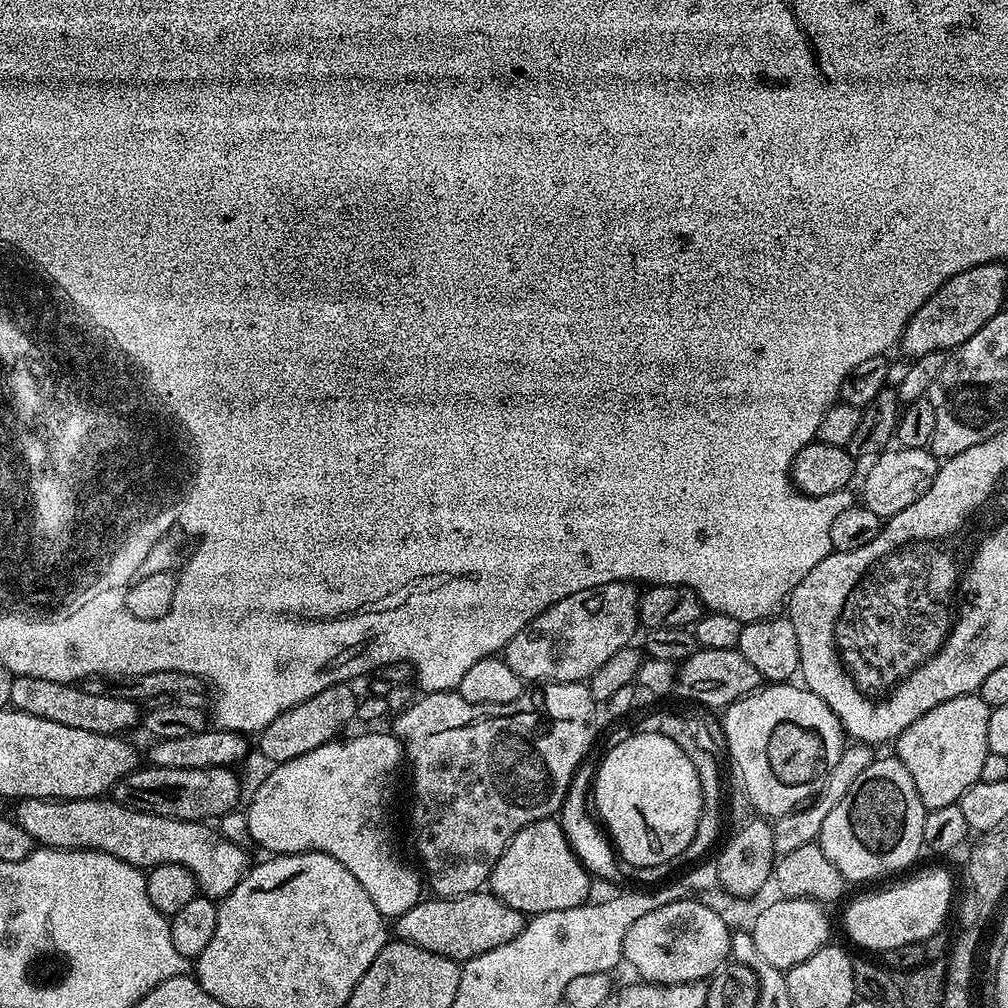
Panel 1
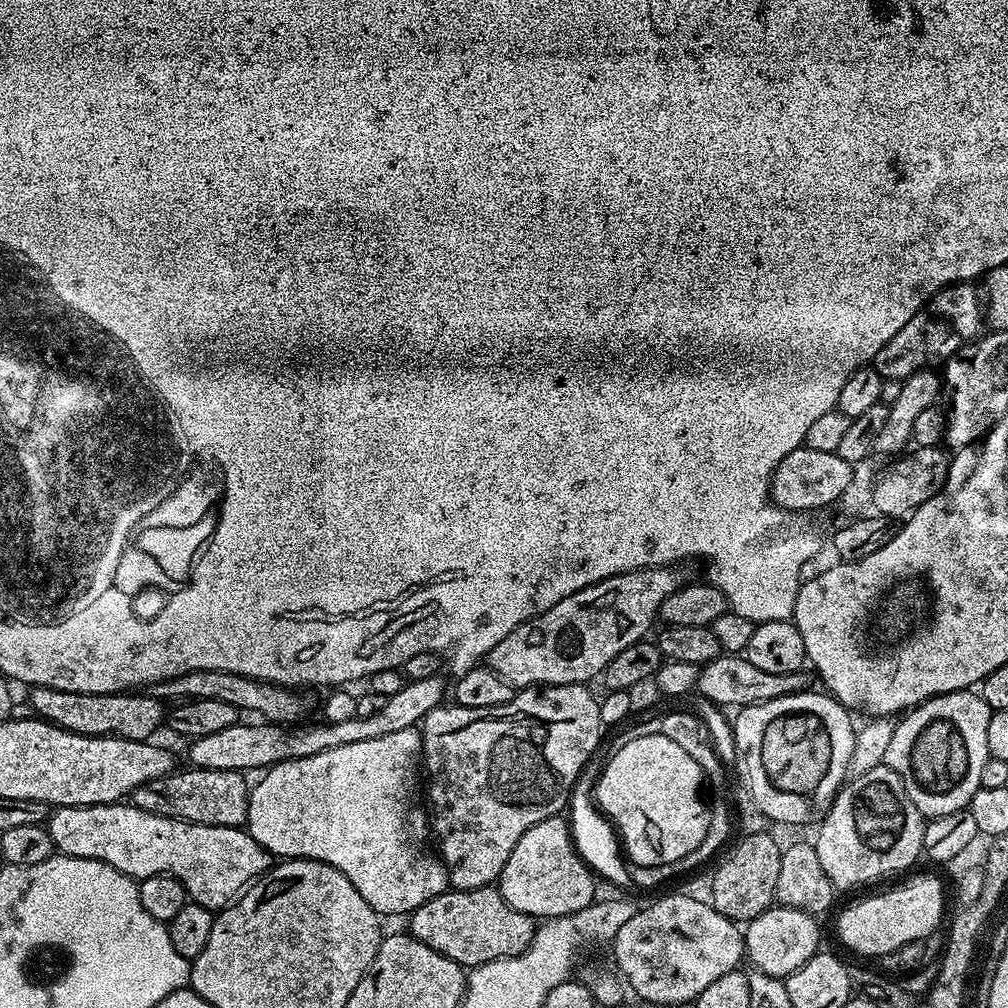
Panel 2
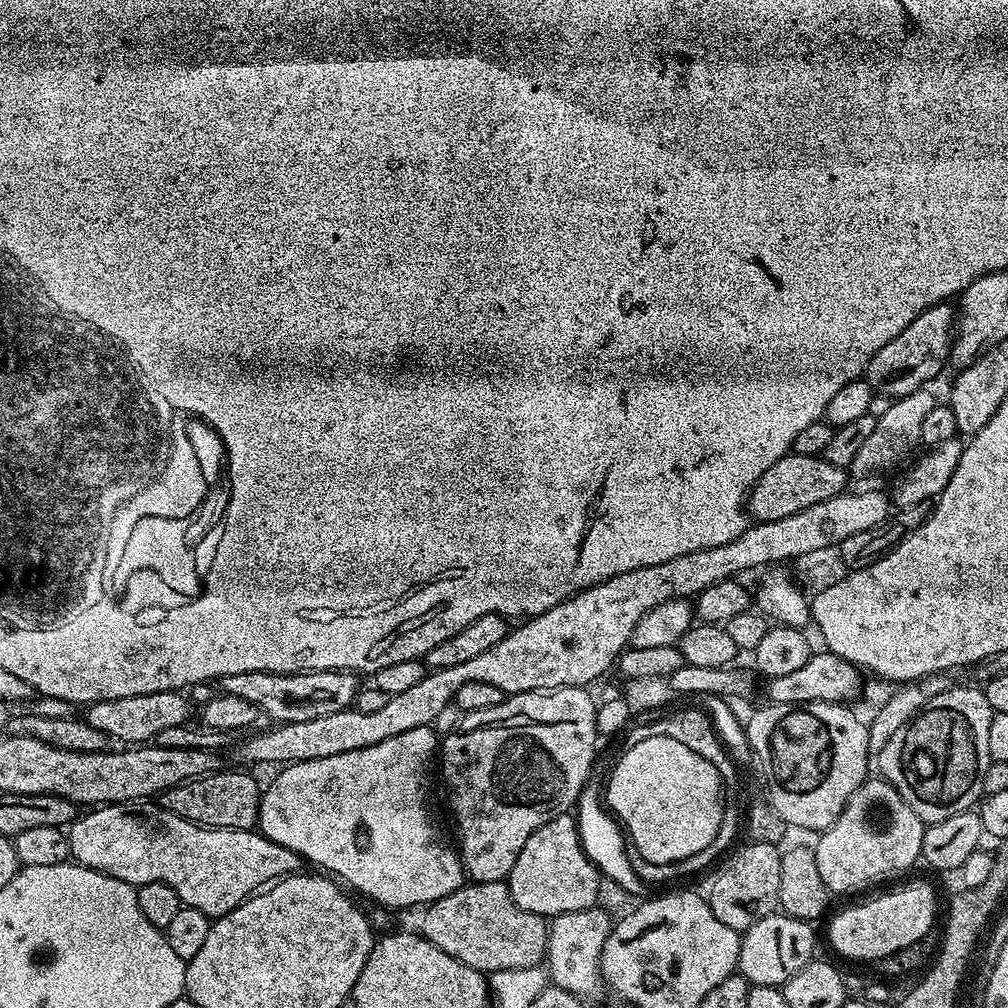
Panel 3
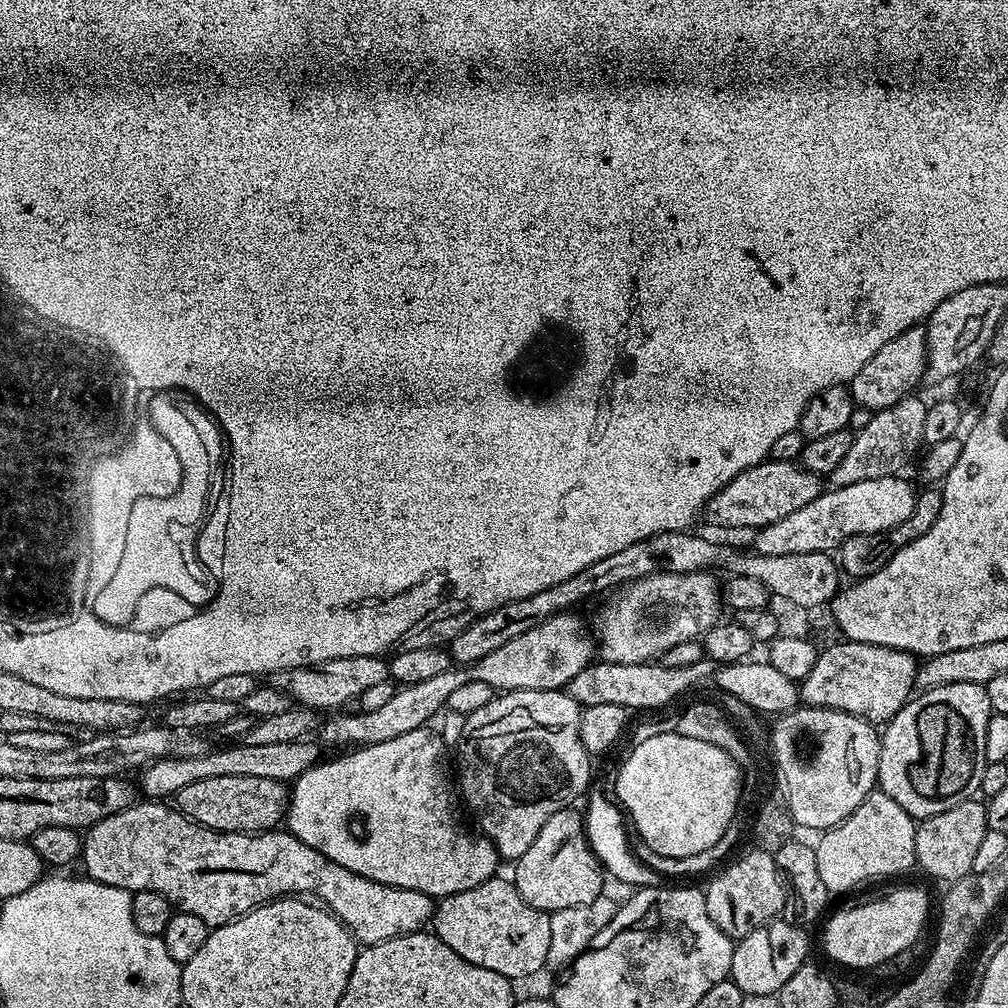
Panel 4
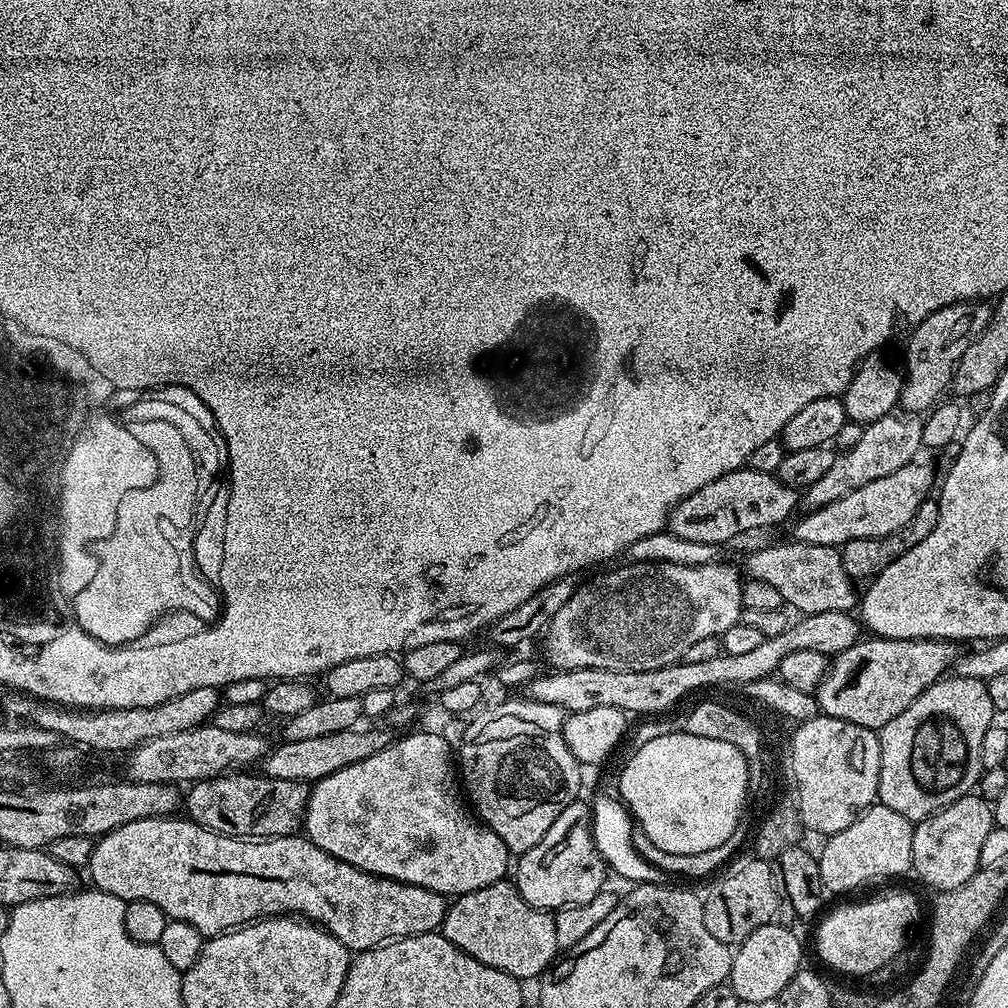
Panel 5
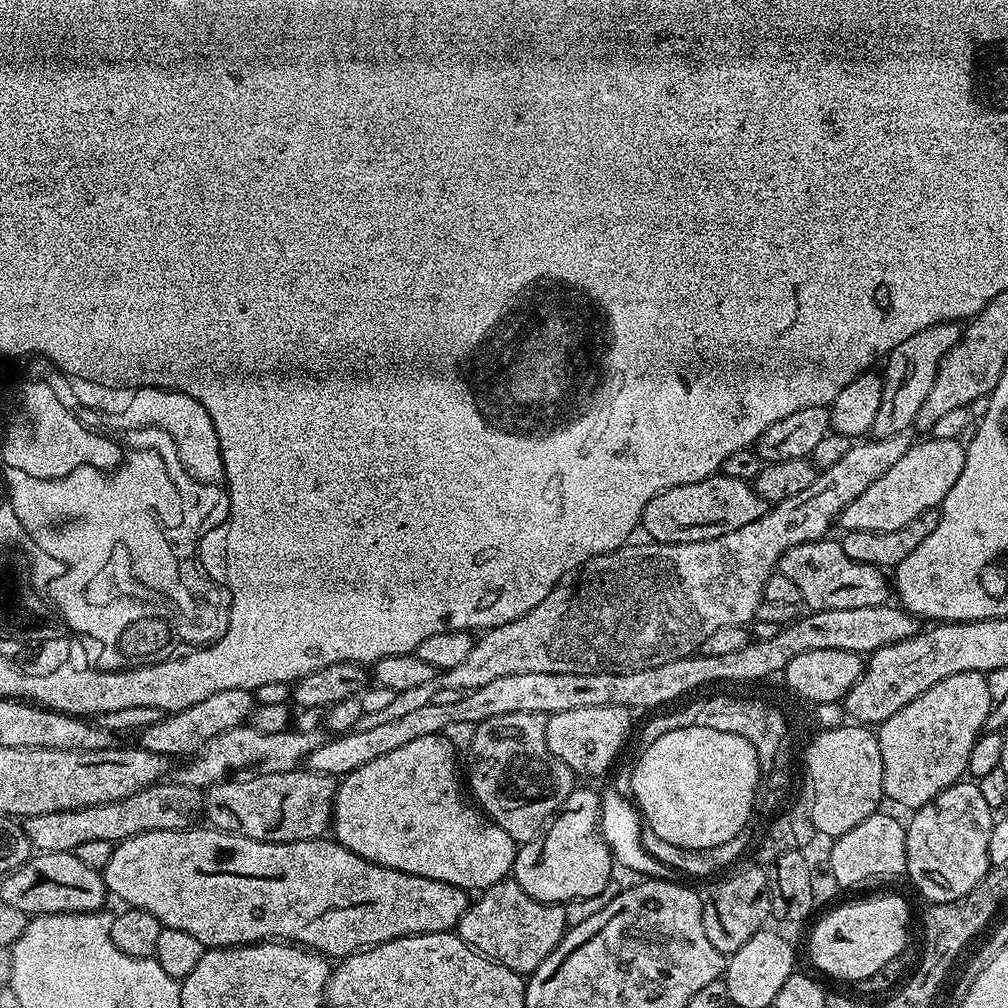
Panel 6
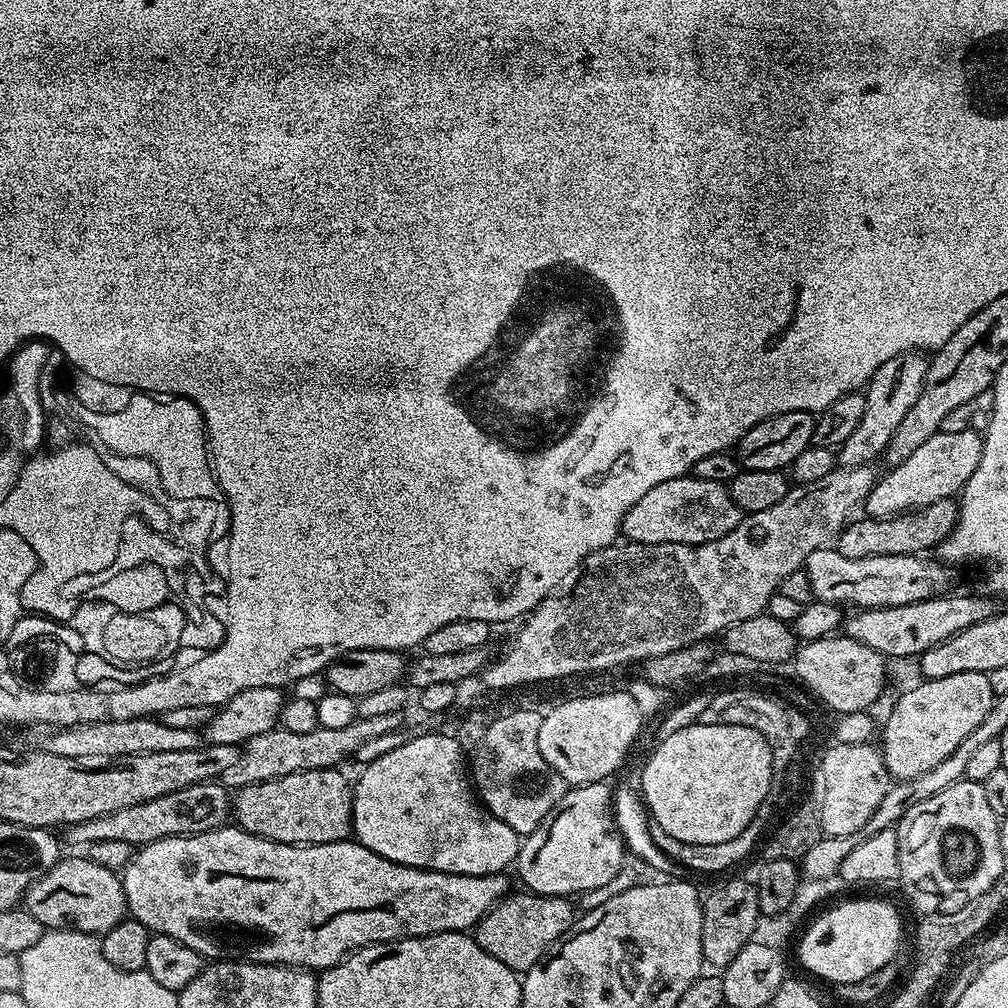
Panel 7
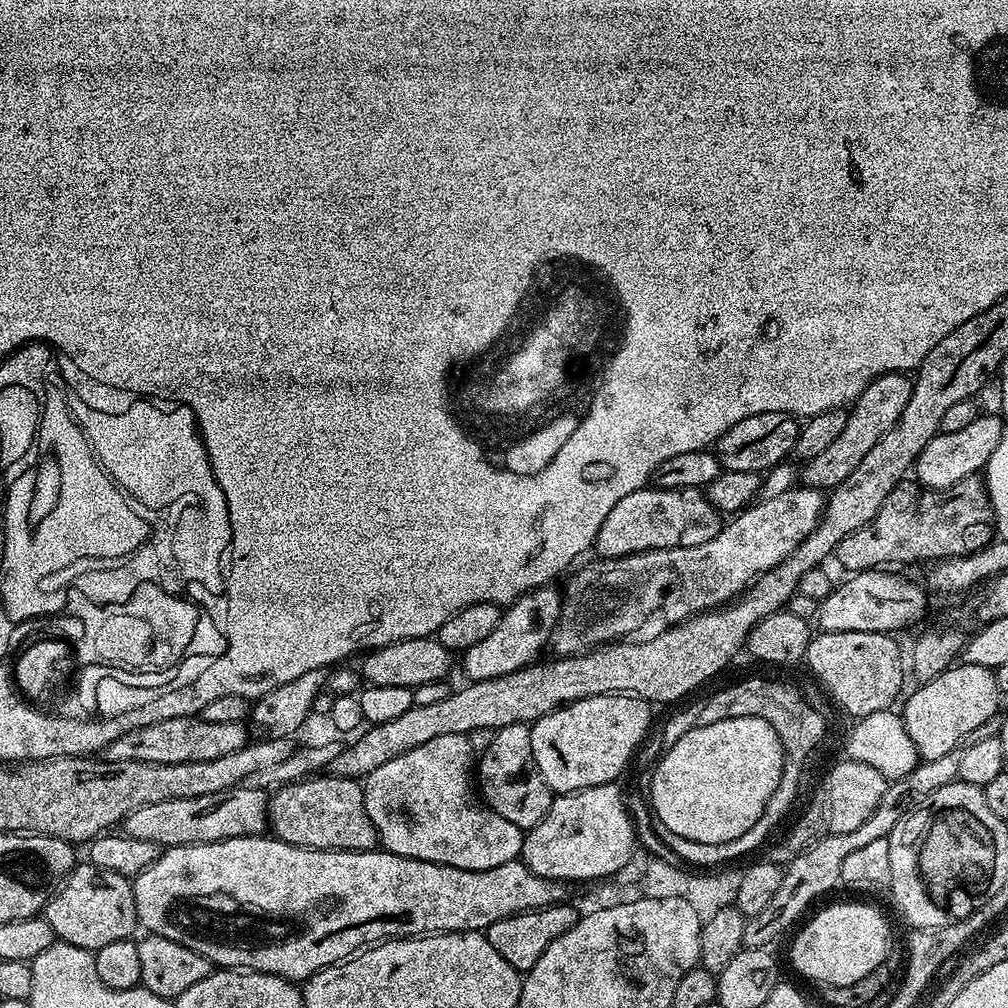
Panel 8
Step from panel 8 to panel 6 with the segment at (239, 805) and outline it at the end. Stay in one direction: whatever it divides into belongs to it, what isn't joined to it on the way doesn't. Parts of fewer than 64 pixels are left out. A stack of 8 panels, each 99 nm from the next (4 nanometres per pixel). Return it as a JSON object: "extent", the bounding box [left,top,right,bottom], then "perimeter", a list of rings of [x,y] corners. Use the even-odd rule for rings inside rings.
{"extent":[22,782,204,853],"perimeter":[[[161,782],[146,786],[130,794],[130,798],[122,798],[118,802],[30,816],[23,821],[22,827],[37,853],[75,852],[78,846],[82,846],[82,842],[101,840],[115,845],[150,830],[195,828],[201,823],[203,815],[204,792],[201,789],[175,782]]]}

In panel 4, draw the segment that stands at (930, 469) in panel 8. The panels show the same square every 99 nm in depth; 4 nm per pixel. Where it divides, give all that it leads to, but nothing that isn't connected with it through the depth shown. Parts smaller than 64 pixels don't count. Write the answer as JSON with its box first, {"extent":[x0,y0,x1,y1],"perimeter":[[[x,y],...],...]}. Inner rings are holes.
{"extent":[754,475,918,554],"perimeter":[[[903,475],[887,476],[886,478],[870,478],[870,482],[854,482],[854,486],[841,488],[829,487],[821,491],[814,502],[806,502],[806,506],[794,510],[794,514],[786,514],[786,518],[778,518],[778,522],[770,522],[770,526],[759,529],[755,533],[754,551],[758,554],[810,554],[811,552],[835,553],[846,542],[846,538],[854,538],[854,534],[878,534],[889,532],[894,526],[906,522],[914,510],[918,493],[912,489]]]}

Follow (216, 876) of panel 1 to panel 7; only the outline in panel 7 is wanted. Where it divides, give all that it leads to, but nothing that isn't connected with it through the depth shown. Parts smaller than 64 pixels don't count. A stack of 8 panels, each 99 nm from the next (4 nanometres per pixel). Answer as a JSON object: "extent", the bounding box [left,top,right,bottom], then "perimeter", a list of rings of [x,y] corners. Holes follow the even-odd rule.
{"extent":[122,826,510,970],"perimeter":[[[239,826],[215,828],[193,836],[162,838],[158,842],[145,844],[139,850],[133,851],[132,861],[124,867],[122,873],[124,897],[128,903],[131,919],[142,922],[142,926],[146,926],[149,933],[174,938],[178,942],[190,946],[190,950],[198,950],[200,956],[212,962],[231,960],[243,953],[254,964],[290,964],[303,966],[309,970],[333,968],[345,956],[368,944],[383,944],[390,940],[402,940],[405,936],[433,936],[439,932],[468,932],[475,929],[482,917],[499,900],[503,900],[508,895],[510,885],[508,885],[506,877],[507,875],[498,872],[485,876],[471,876],[470,874],[435,872],[429,868],[402,866],[398,862],[390,862],[386,858],[374,854],[374,850],[366,850],[366,846],[362,846],[352,838],[329,844],[275,844],[272,840],[264,840],[261,836],[245,832]]]}

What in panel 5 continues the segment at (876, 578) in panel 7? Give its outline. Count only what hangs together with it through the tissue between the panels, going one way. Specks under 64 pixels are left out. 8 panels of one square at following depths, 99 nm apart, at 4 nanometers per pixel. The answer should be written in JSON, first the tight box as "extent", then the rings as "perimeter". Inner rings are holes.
{"extent":[748,539,858,615],"perimeter":[[[789,539],[789,544],[772,544],[748,556],[748,573],[751,579],[766,582],[782,594],[788,608],[797,608],[803,615],[823,612],[846,612],[858,604],[858,588],[842,570],[839,551],[830,546],[814,546],[801,540]]]}

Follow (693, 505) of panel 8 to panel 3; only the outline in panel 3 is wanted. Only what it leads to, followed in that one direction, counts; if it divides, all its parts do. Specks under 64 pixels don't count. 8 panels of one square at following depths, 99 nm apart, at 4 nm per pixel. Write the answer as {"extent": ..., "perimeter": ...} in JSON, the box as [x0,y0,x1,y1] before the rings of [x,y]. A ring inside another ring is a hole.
{"extent":[746,455,850,522],"perimeter":[[[821,455],[784,456],[774,466],[770,466],[752,485],[747,497],[746,508],[753,521],[774,522],[778,518],[790,518],[790,514],[798,514],[798,510],[806,510],[806,506],[814,506],[818,502],[826,502],[826,498],[834,498],[845,491],[844,484],[850,480],[845,469],[834,466]]]}

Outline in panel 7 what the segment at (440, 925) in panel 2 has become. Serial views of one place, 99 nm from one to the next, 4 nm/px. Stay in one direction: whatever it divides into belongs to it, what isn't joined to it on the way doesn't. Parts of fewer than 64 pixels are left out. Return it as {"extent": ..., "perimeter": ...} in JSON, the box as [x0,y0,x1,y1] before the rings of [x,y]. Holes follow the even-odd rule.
{"extent":[474,890,574,974],"perimeter":[[[527,890],[519,891],[509,891],[503,900],[499,900],[482,917],[474,929],[474,939],[480,943],[482,950],[486,950],[486,954],[498,958],[498,962],[510,966],[517,974],[523,974],[547,954],[554,942],[558,942],[572,929],[574,913],[572,913],[573,901],[567,896],[538,896]]]}

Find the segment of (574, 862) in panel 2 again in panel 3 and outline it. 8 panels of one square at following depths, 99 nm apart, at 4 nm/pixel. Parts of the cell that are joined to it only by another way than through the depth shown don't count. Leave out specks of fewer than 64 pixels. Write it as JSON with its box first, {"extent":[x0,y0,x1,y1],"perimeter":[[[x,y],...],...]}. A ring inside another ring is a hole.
{"extent":[506,814,601,918],"perimeter":[[[565,814],[555,816],[550,822],[538,826],[534,834],[530,834],[506,883],[514,902],[522,906],[522,910],[553,918],[563,912],[593,907],[597,903],[596,895],[600,892],[600,880],[601,873],[584,852],[577,817]]]}

